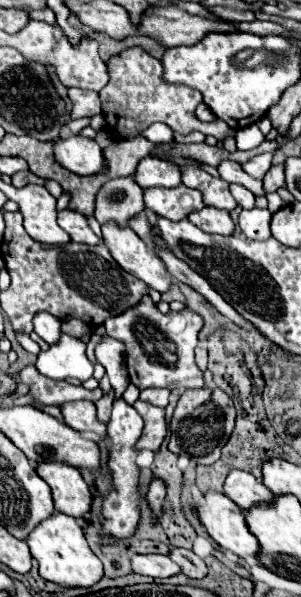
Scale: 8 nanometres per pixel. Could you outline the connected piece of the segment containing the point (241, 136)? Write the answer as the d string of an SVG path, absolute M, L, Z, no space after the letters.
M256 124L240 128L236 132L236 148L238 150L252 150L264 142L264 134L258 130Z

